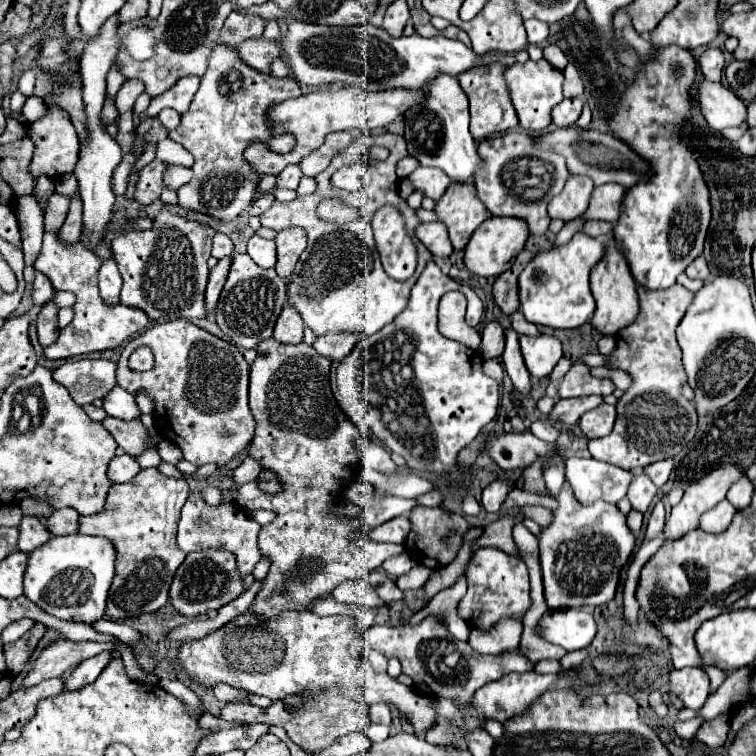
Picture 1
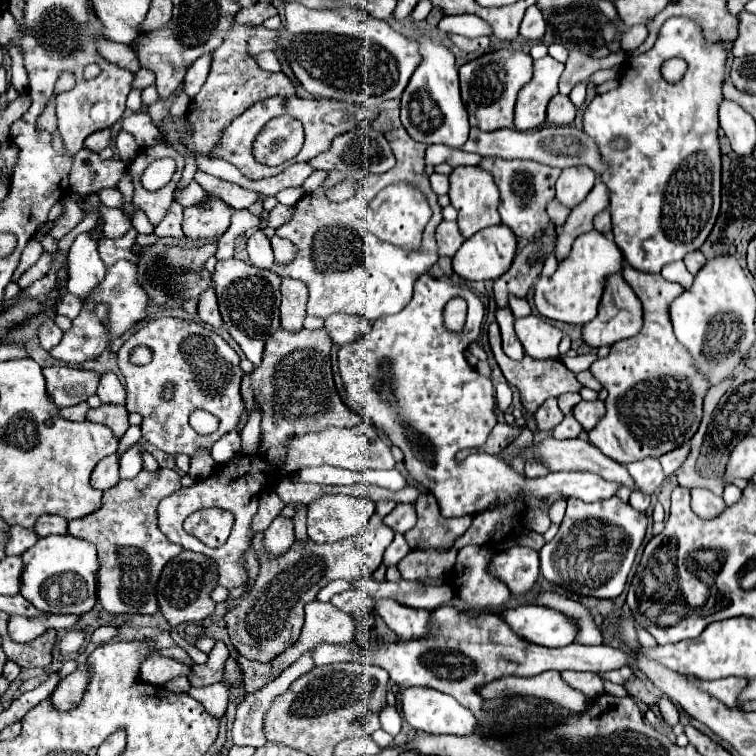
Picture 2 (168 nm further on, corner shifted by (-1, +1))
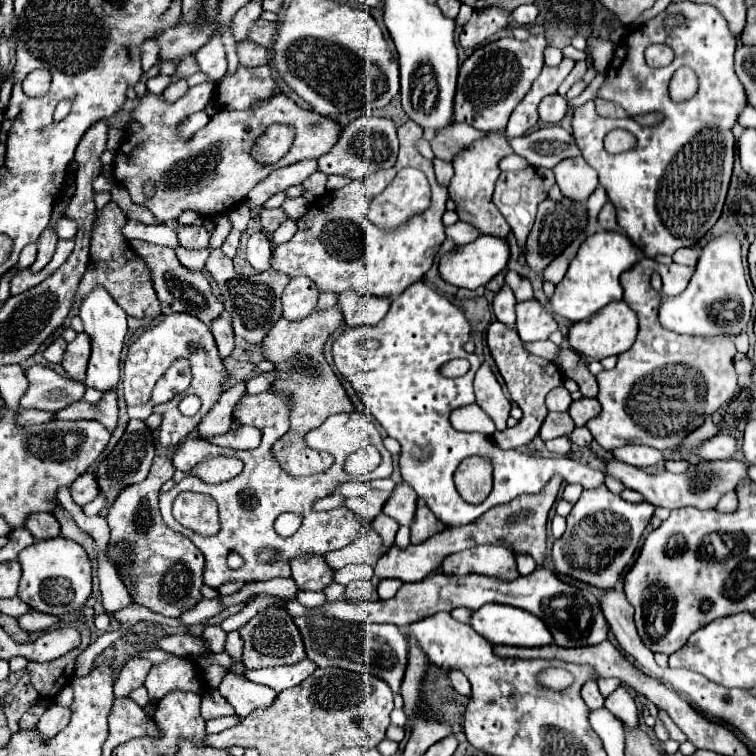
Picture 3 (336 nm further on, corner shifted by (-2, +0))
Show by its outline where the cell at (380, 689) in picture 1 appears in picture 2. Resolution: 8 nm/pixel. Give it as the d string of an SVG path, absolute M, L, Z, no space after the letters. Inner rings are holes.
M426 687L404 689L400 705L402 705L404 719L414 729L422 729L430 735L470 735L474 731L474 725L476 725L474 715L466 707L462 707L450 695L444 695L444 693L434 691L434 689L426 689Z

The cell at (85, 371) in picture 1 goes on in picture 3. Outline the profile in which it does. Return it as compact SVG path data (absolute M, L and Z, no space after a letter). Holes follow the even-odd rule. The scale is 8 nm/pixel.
M31 366L27 370L29 390L21 400L21 408L39 408L59 412L85 396L85 384L69 376L61 376L45 366Z

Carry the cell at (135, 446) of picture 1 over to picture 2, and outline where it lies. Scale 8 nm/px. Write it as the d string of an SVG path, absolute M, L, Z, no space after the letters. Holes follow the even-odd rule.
M100 405L98 409L88 409L86 419L110 427L116 439L120 439L126 433L126 429L130 427L128 411L124 405Z

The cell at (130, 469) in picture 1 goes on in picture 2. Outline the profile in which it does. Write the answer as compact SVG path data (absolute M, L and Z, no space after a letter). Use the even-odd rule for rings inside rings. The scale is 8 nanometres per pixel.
M110 455L110 457L102 459L98 463L98 467L94 467L94 471L90 475L90 483L98 491L106 491L106 489L114 487L118 483L118 457Z

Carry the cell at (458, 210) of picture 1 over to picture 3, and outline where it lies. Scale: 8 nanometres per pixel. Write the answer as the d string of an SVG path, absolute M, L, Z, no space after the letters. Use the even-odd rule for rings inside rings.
M491 132L491 136L487 136L487 140L479 140L479 144L475 144L475 148L469 148L467 152L461 152L459 156L455 156L455 160L453 160L455 176L449 184L449 196L457 204L455 212L459 214L459 220L475 226L483 234L501 236L501 238L507 236L511 228L503 220L503 216L495 208L495 204L491 202L491 194L493 194L493 186L495 186L497 176L499 176L499 166L497 164L507 154L511 154L511 146L507 144L507 140L503 140L501 134Z

